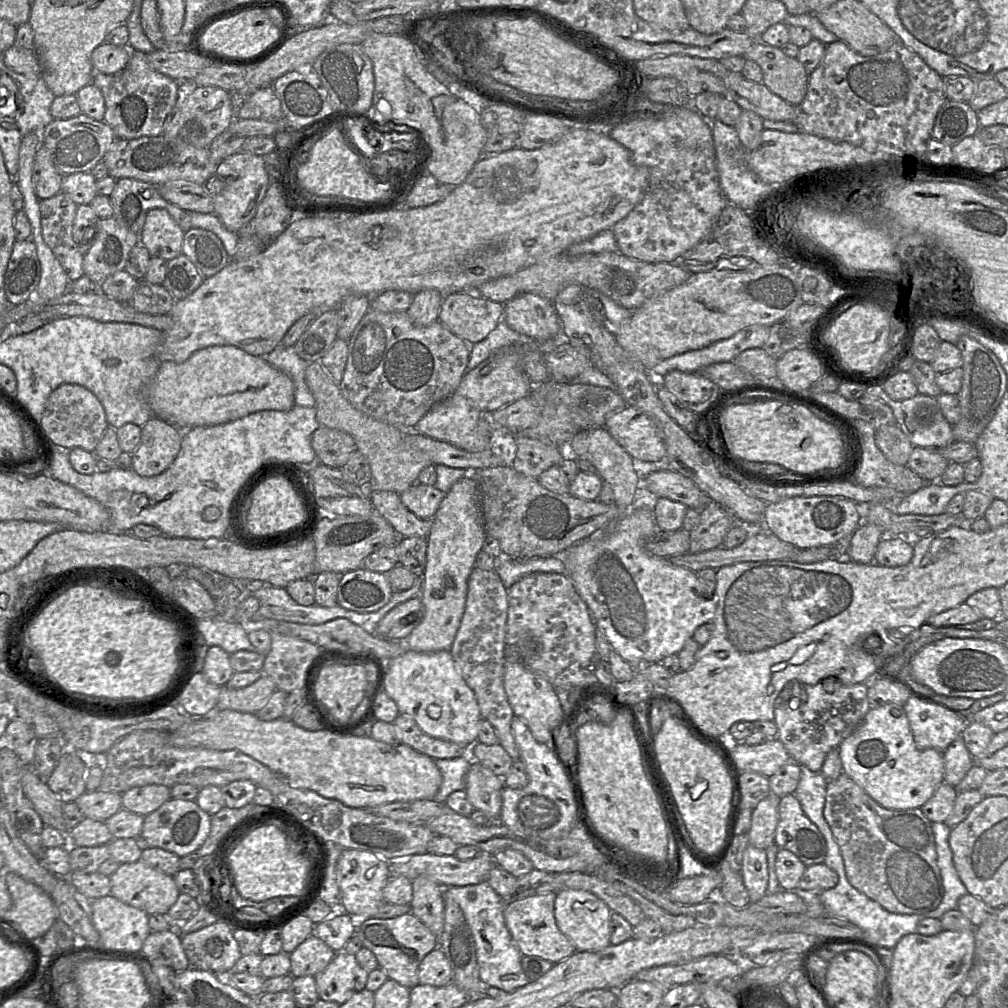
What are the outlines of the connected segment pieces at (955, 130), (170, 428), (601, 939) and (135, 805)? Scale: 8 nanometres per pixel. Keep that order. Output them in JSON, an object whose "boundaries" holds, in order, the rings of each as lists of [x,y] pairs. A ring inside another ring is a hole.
{"boundaries":[[[[947,99],[937,112],[931,138],[952,146],[966,137],[977,134],[979,128],[977,112],[968,102]]],[[[157,417],[142,426],[140,443],[132,453],[132,469],[140,476],[164,472],[177,457],[183,430]]],[[[562,889],[556,893],[554,917],[559,930],[573,943],[576,951],[599,951],[610,944],[612,911],[594,894],[584,890]]],[[[149,784],[133,787],[122,793],[122,807],[146,816],[171,799],[171,787]]]]}

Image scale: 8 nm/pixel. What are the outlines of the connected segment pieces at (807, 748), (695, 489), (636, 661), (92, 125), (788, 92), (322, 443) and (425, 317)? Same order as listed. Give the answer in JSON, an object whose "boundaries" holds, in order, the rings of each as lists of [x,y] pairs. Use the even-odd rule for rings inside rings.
{"boundaries":[[[[827,677],[815,685],[802,684],[798,681],[788,683],[778,695],[774,705],[774,722],[778,727],[777,738],[784,744],[791,760],[805,765],[814,772],[821,772],[826,755],[848,737],[863,721],[871,709],[868,701],[870,682],[845,685],[836,677]],[[799,699],[802,704],[797,709],[789,707],[790,701]]],[[[661,469],[642,476],[642,485],[658,498],[668,498],[688,508],[703,509],[711,502],[693,480],[672,469]]],[[[631,504],[628,514],[617,523],[613,531],[603,532],[602,528],[592,533],[584,541],[581,541],[557,554],[564,562],[567,576],[572,580],[576,591],[587,605],[596,628],[600,629],[604,633],[607,640],[612,645],[613,650],[615,650],[624,660],[634,666],[643,666],[654,662],[661,662],[662,659],[669,655],[678,655],[687,640],[693,638],[695,630],[699,626],[713,620],[717,608],[717,596],[715,589],[708,587],[708,585],[706,585],[704,581],[698,577],[696,572],[675,566],[669,562],[668,558],[653,555],[646,550],[645,544],[647,540],[654,537],[659,531],[660,530],[655,521],[652,510],[644,507],[634,509]]],[[[82,113],[69,119],[54,119],[42,131],[42,145],[50,151],[54,167],[62,176],[90,171],[115,139],[113,129],[104,120],[96,121]]],[[[755,41],[744,53],[745,59],[756,62],[763,72],[763,84],[786,102],[798,106],[805,98],[809,74],[797,58],[787,56],[781,48]]],[[[319,427],[312,435],[312,448],[321,464],[341,468],[357,451],[354,438],[341,430]]],[[[424,289],[416,293],[407,310],[412,323],[425,327],[439,320],[444,295],[435,289]]]]}

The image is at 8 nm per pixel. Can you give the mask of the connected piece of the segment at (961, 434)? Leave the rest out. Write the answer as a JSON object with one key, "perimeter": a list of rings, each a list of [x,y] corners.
{"perimeter":[[[963,335],[956,344],[963,360],[963,379],[957,394],[960,419],[953,425],[954,441],[975,443],[994,417],[1006,390],[1006,373],[995,354],[975,339]]]}

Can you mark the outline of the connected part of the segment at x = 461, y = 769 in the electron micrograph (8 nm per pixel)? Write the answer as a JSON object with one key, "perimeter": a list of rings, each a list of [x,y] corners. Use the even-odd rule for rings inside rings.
{"perimeter":[[[463,755],[461,757],[456,758],[446,758],[446,759],[435,759],[435,764],[440,770],[441,776],[442,776],[442,783],[439,787],[437,793],[435,794],[433,799],[427,799],[427,800],[435,800],[438,802],[446,802],[447,797],[456,790],[465,790],[465,776],[467,774],[467,771],[470,767],[470,764],[473,762],[473,758],[470,755]]]}

